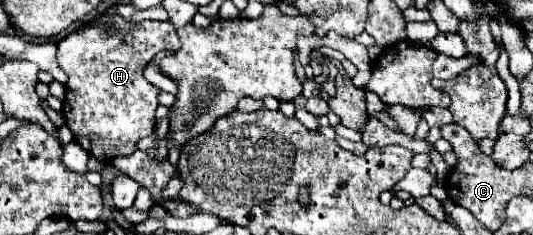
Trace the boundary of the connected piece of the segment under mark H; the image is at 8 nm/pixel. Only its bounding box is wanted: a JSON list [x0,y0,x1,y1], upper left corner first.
[58,20,180,162]

